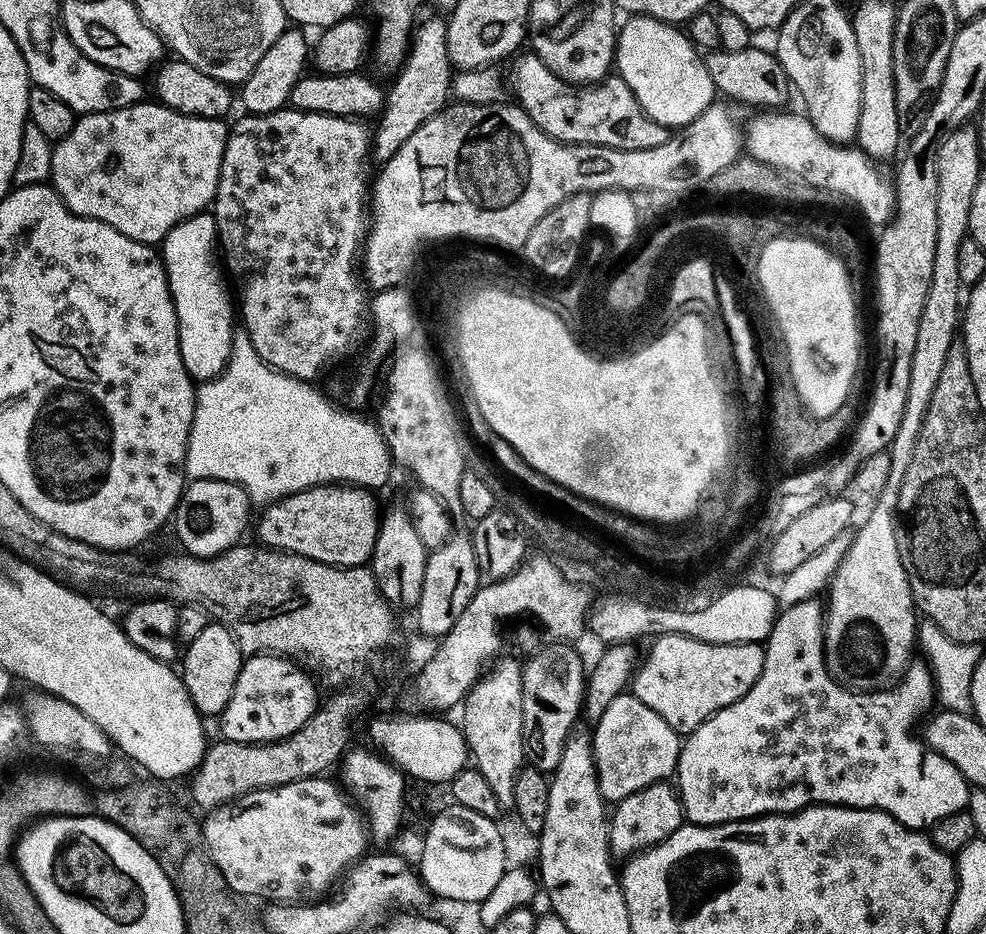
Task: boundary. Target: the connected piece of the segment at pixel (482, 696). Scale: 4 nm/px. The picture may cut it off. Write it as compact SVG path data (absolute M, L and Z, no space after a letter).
M507 658L500 660L489 672L485 671L476 681L468 695L462 701L464 708L464 724L462 731L464 741L468 744L468 754L471 763L486 778L490 790L494 790L501 809L511 809L514 802L514 778L518 778L520 769L525 767L522 738L522 708L523 708L523 678L522 664L519 659Z

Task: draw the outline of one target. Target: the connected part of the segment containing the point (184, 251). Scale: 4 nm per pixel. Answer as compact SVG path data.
M211 214L189 216L174 226L162 241L164 269L179 320L179 348L182 350L183 365L198 382L212 380L225 368L236 333L232 292L221 261L212 257L217 252L216 218Z

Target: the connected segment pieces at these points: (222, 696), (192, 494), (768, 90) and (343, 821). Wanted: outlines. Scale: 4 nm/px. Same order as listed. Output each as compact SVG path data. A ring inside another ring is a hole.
M210 622L194 642L190 642L183 649L184 672L182 679L188 697L196 707L201 717L219 717L220 713L226 710L230 702L230 694L234 694L234 682L238 682L240 668L245 662L245 653L241 652L234 634L224 624Z
M192 480L185 487L184 493L180 496L180 505L174 513L174 525L176 524L176 536L185 553L190 556L206 557L217 556L219 552L225 552L228 548L235 548L241 543L244 527L248 524L248 508L250 501L246 490L234 482L225 480Z
M749 46L742 50L708 50L702 59L717 93L729 101L737 100L740 104L753 104L756 110L780 110L785 107L784 99L790 93L790 81L782 70L779 60L771 51Z
M315 776L302 782L290 782L286 786L254 790L250 794L232 800L229 804L222 805L221 808L211 809L205 815L208 817L204 820L205 846L203 845L203 847L206 849L214 868L216 864L217 870L224 875L225 882L240 895L240 898L248 898L244 896L261 896L264 902L296 902L303 897L305 901L315 901L317 898L323 897L335 885L336 881L344 875L350 865L355 864L357 860L365 855L364 843L369 843L370 840L369 833L366 831L365 817L362 815L361 809L346 795L345 789L335 779L333 779L334 781L328 779L324 776Z

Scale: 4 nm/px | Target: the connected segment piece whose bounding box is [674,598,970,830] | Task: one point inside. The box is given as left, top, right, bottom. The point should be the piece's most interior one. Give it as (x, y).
(797, 738)

